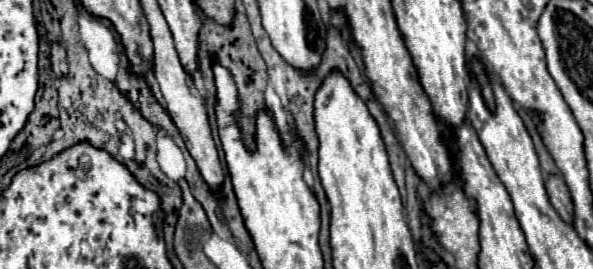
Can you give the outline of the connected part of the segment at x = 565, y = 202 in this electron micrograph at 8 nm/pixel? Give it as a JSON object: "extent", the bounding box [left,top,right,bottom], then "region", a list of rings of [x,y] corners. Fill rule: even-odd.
{"extent":[546,175,572,223],"region":[[[548,175],[546,193],[548,193],[548,199],[550,199],[552,207],[558,211],[558,215],[566,223],[572,223],[572,199],[570,199],[570,193],[568,193],[568,187],[566,187],[564,179],[560,179],[556,175]]]}

